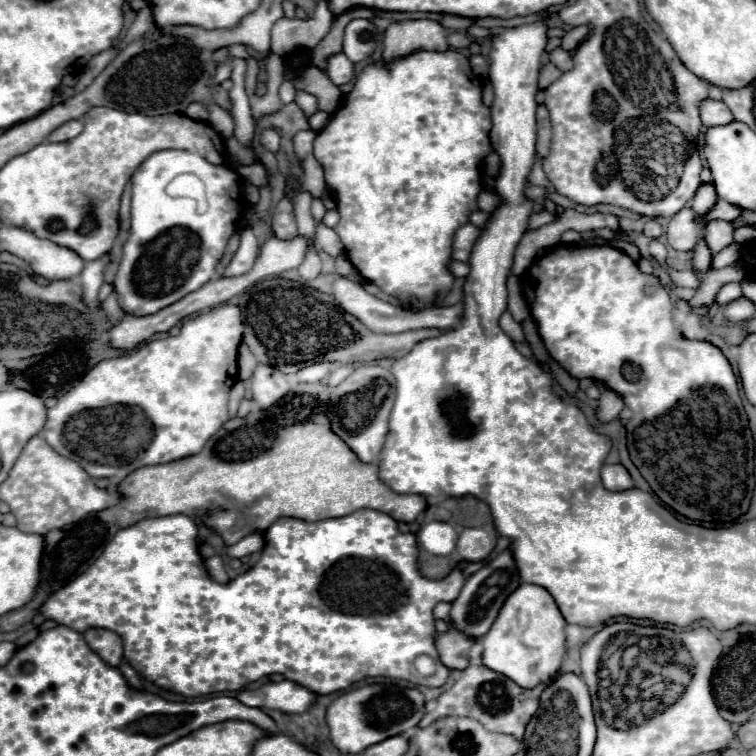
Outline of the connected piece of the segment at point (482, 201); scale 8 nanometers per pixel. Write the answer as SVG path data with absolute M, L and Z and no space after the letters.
M482 192L482 194L478 196L478 206L480 206L482 212L492 212L492 210L496 210L500 204L502 204L502 198L500 198L498 194L494 194L494 192Z

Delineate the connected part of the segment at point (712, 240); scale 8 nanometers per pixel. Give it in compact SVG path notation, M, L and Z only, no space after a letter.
M712 220L706 226L706 244L712 250L712 254L718 254L722 248L734 244L734 230L736 226L728 220Z

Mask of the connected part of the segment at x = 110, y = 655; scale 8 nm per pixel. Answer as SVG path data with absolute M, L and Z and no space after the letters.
M88 628L84 632L86 644L110 666L118 666L122 660L122 638L106 628Z

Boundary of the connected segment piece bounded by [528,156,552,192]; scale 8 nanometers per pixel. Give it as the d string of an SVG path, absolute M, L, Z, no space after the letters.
M536 156L534 166L532 166L530 174L528 174L528 180L530 180L532 184L542 186L542 188L546 188L546 190L550 190L550 192L552 192L552 184L550 184L550 182L544 178L544 170L542 170L542 158L540 158L540 156Z

